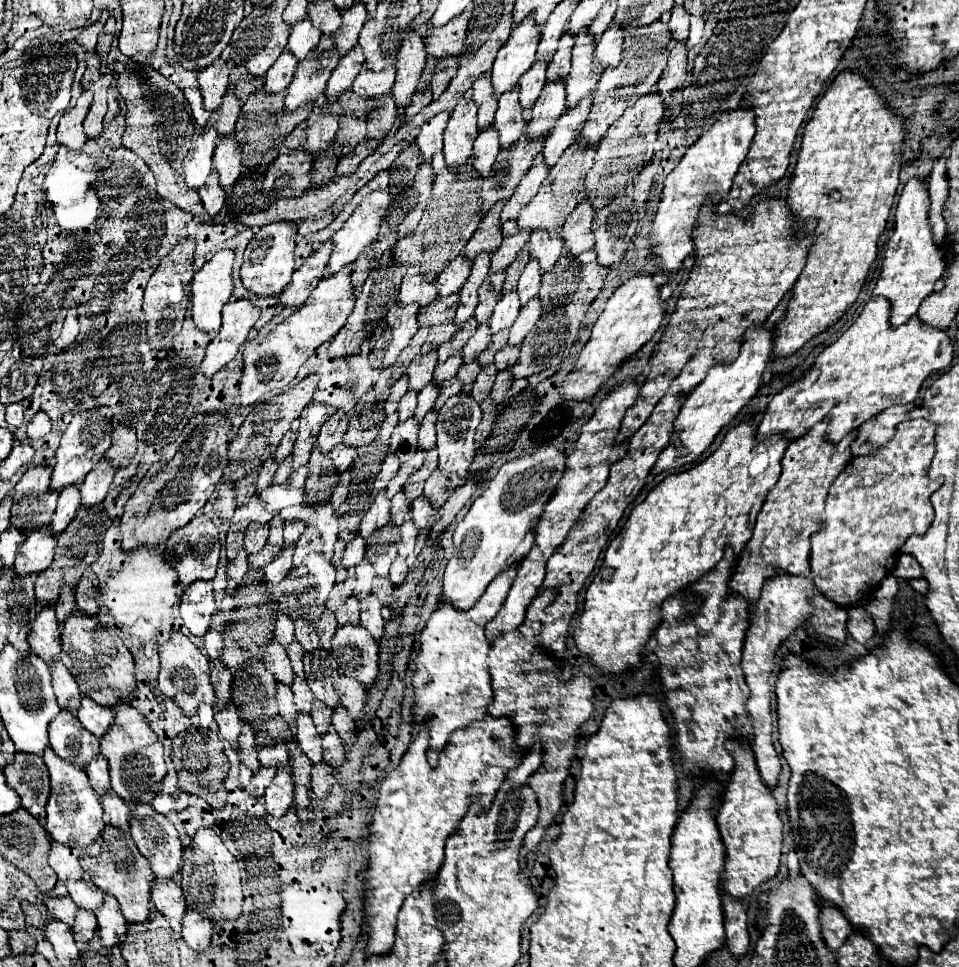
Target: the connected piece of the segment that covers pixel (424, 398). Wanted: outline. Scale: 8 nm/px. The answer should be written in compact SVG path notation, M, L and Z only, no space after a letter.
M434 380L428 382L426 388L422 388L422 390L418 392L418 408L416 408L416 412L414 412L414 418L416 418L418 422L426 416L426 412L432 410L438 392L440 392L440 384L436 384Z

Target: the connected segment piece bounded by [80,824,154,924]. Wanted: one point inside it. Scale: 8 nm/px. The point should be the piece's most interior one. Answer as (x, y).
(120, 869)

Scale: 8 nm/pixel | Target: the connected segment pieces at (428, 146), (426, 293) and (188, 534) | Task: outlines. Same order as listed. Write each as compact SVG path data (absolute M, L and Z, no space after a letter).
M440 112L420 128L416 144L420 146L426 160L442 150L442 134L448 124L448 116L450 116L450 112Z
M410 268L408 274L404 276L402 288L400 288L400 302L426 306L438 298L436 278L426 278L424 274L418 274L416 270L418 268Z
M198 514L184 528L176 530L166 542L166 560L178 570L178 576L180 576L184 590L198 578L210 578L210 580L214 578L216 568L218 568L218 552L220 552L218 528L204 514Z

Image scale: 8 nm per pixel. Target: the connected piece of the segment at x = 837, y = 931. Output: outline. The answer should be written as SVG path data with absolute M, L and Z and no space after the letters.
M820 906L820 924L822 924L822 936L824 936L824 944L828 944L828 948L838 950L844 940L848 938L848 934L852 932L848 920L844 918L844 914L840 914L840 910L836 910L834 906Z

